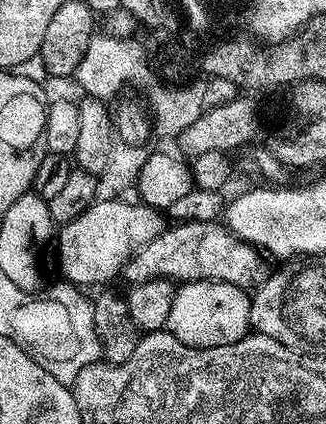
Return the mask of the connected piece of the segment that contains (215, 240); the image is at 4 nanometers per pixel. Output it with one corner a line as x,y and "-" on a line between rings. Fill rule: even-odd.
183,221
171,226
171,229
170,226
163,228
162,233
156,235
156,239
131,254
130,260
124,266
124,277
126,275
131,286
158,278
175,283
223,281
243,287
253,286
259,280
258,268
262,265
258,258
261,257
259,250
239,240
223,224
218,221

